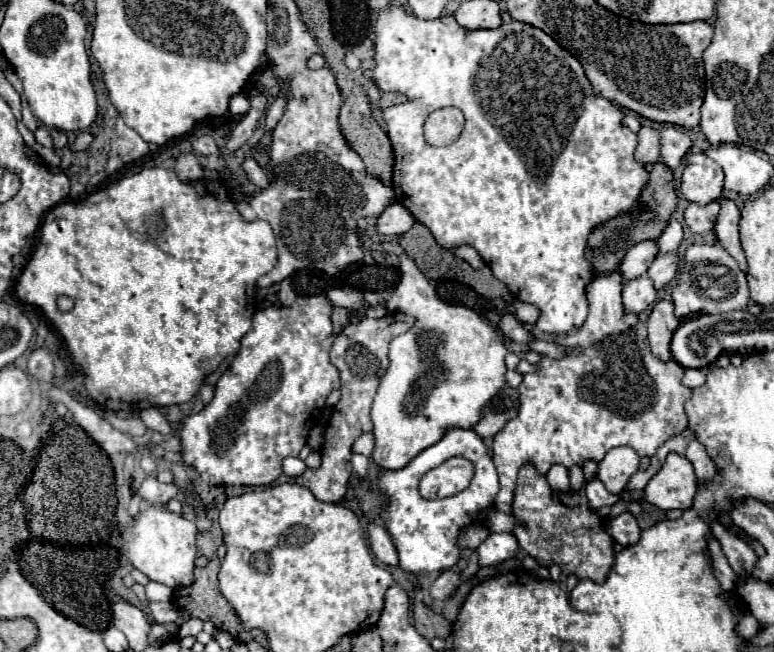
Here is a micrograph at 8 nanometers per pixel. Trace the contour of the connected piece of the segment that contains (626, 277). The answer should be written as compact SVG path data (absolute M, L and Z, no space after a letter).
M643 241L641 245L629 249L619 267L623 281L631 281L645 275L655 257L657 257L657 241Z

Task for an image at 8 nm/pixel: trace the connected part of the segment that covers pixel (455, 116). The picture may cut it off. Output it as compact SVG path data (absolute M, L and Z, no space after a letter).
M457 107L433 111L425 121L425 141L435 147L453 143L463 129L463 113Z

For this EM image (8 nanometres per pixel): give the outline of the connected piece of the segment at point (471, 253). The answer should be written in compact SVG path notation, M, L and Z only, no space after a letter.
M461 245L461 247L453 249L453 253L455 253L457 257L461 257L461 259L465 259L473 269L479 269L479 267L485 265L483 259L481 259L481 255L479 255L473 247L469 247L469 245Z

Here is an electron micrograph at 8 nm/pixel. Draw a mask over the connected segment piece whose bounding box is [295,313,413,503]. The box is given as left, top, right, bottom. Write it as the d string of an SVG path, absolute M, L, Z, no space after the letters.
M395 313L391 319L365 317L363 321L355 325L347 325L343 333L333 341L331 347L331 363L341 373L341 399L333 407L331 421L325 429L325 445L321 451L321 467L319 469L307 469L303 475L299 475L295 481L299 485L305 485L311 489L311 493L325 503L339 503L343 495L347 493L347 483L351 475L351 445L353 441L373 429L373 421L369 417L369 409L373 405L373 397L377 393L377 385L381 383L381 377L389 369L389 343L393 337L401 335L413 325L413 317L405 313Z

